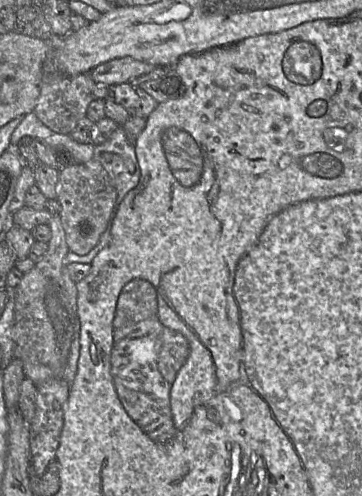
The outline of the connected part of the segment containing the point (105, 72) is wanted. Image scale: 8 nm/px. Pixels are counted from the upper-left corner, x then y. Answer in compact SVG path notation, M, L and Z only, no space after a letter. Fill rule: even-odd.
M124 57L102 63L90 70L88 74L96 83L113 88L115 85L130 82L138 76L150 72L155 67L150 63Z

